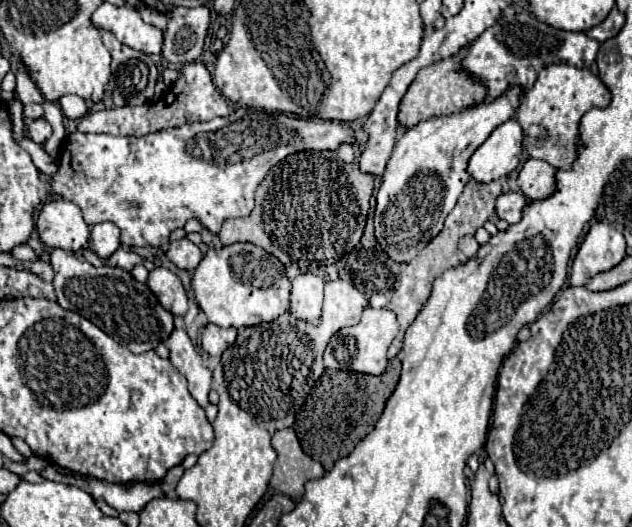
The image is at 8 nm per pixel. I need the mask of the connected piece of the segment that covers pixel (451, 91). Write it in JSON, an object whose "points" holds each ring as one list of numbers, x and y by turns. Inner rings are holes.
{"points":[[461,48,459,54,455,54,453,58,447,58,447,60,441,60,441,62,435,62,431,66,425,66,417,72,415,80,411,82,407,94,403,96,401,104,399,104,399,114,397,114,397,120,399,120,399,126,403,128,413,128,417,126,419,122,425,122,425,120,431,120,435,116,447,116,447,114,457,114,457,112,463,112,471,106,477,106,483,102,485,98,485,90,483,86,479,86,467,72,461,70,461,60,463,60,463,54,467,50]]}

